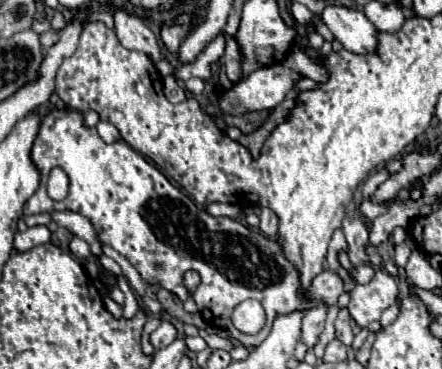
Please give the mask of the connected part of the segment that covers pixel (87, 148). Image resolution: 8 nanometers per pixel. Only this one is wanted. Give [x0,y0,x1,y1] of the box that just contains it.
[23,110,343,348]

